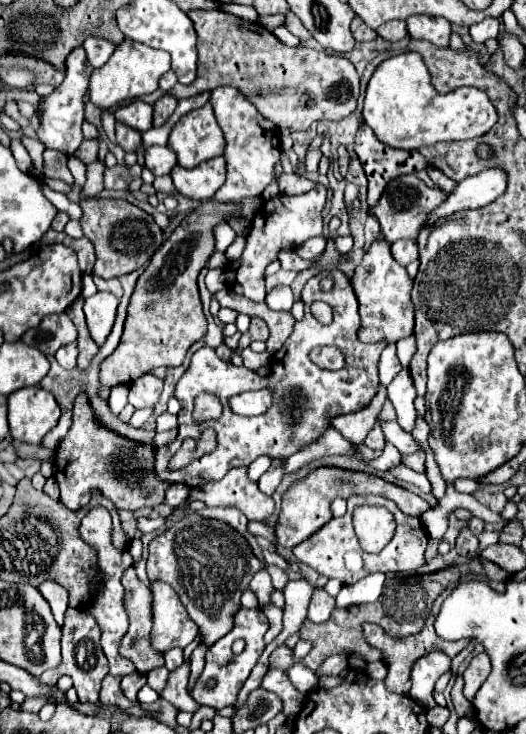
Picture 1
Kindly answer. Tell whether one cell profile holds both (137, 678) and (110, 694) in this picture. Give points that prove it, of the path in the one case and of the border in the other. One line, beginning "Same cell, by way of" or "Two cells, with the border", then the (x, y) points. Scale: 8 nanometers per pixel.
Two cells, with the border (121, 686), (124, 696), (128, 698), (128, 700), (131, 703), (135, 703)

